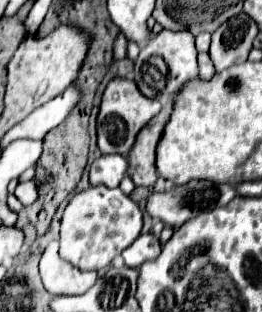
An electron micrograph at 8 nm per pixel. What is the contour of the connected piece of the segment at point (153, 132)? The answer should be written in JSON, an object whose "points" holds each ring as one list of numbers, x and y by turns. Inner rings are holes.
{"points":[[168,101,162,111,152,117,146,127,138,133,130,153,128,153,128,177,134,181,136,187,150,187,158,179,156,173,156,141,160,139,160,133,170,117,172,101]]}

